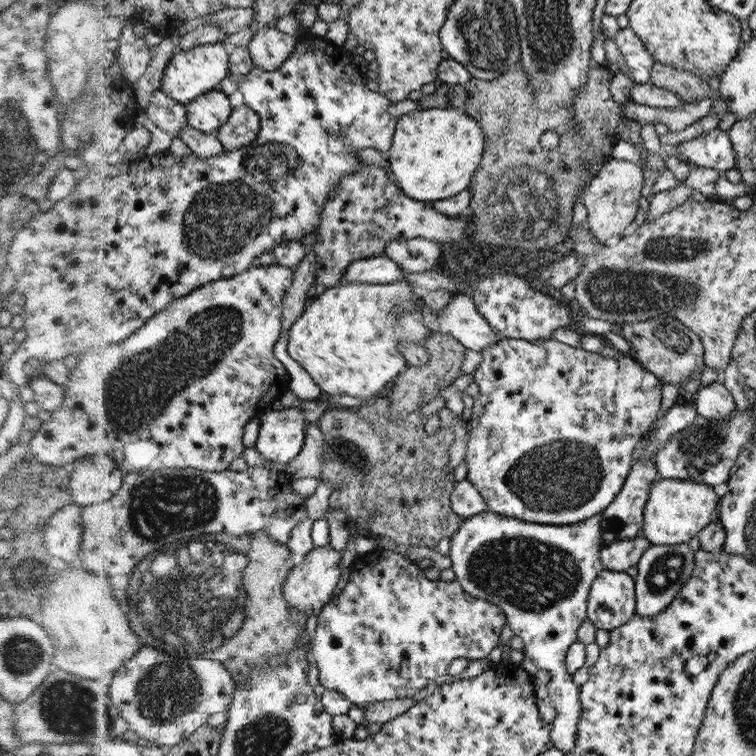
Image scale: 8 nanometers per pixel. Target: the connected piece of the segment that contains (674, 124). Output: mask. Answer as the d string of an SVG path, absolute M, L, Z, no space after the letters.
M704 97L696 103L684 104L678 108L656 108L648 106L652 122L666 125L671 132L680 132L692 124L698 123L710 113L713 108L713 100Z

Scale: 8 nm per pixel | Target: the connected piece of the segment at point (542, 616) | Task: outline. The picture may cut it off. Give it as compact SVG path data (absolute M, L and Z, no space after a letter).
M486 510L464 520L458 532L452 536L448 552L455 580L462 584L463 590L502 608L506 612L507 626L524 642L525 656L531 658L539 669L551 674L546 686L551 704L557 712L552 721L554 728L551 730L551 739L565 755L575 748L582 718L580 687L567 670L565 660L567 650L579 640L580 626L589 620L587 602L590 600L591 586L604 570L603 562L600 562L603 529L599 519L596 516L574 525L549 525L524 522L523 519L508 518Z

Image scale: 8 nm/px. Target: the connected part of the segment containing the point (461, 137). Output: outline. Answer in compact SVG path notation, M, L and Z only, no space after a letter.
M455 107L419 109L400 118L391 149L385 155L398 186L410 198L431 203L454 197L470 186L478 164L482 164L484 136L470 115Z

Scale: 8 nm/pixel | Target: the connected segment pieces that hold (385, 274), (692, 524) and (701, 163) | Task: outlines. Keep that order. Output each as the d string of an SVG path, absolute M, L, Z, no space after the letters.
M387 256L370 257L359 259L354 262L348 270L341 282L366 282L390 284L402 279L402 266L394 259Z
M659 478L651 488L651 498L646 505L642 536L651 545L679 545L688 543L698 532L714 520L718 496L707 483L687 479Z
M716 128L695 140L677 145L680 154L698 167L710 167L720 174L735 168L736 156L727 131Z

